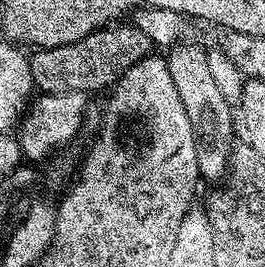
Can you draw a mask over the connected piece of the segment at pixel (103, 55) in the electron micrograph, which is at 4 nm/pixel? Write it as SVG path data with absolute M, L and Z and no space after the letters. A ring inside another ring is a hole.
M115 25L110 29L100 29L92 35L87 35L81 41L70 43L69 45L61 45L60 47L44 47L34 52L30 56L31 77L36 88L39 87L43 93L88 93L87 91L95 91L98 87L114 84L123 72L128 71L133 65L137 65L143 58L150 56L153 49L153 40L150 35L144 33L141 28L128 25L128 27L119 27L123 25Z

